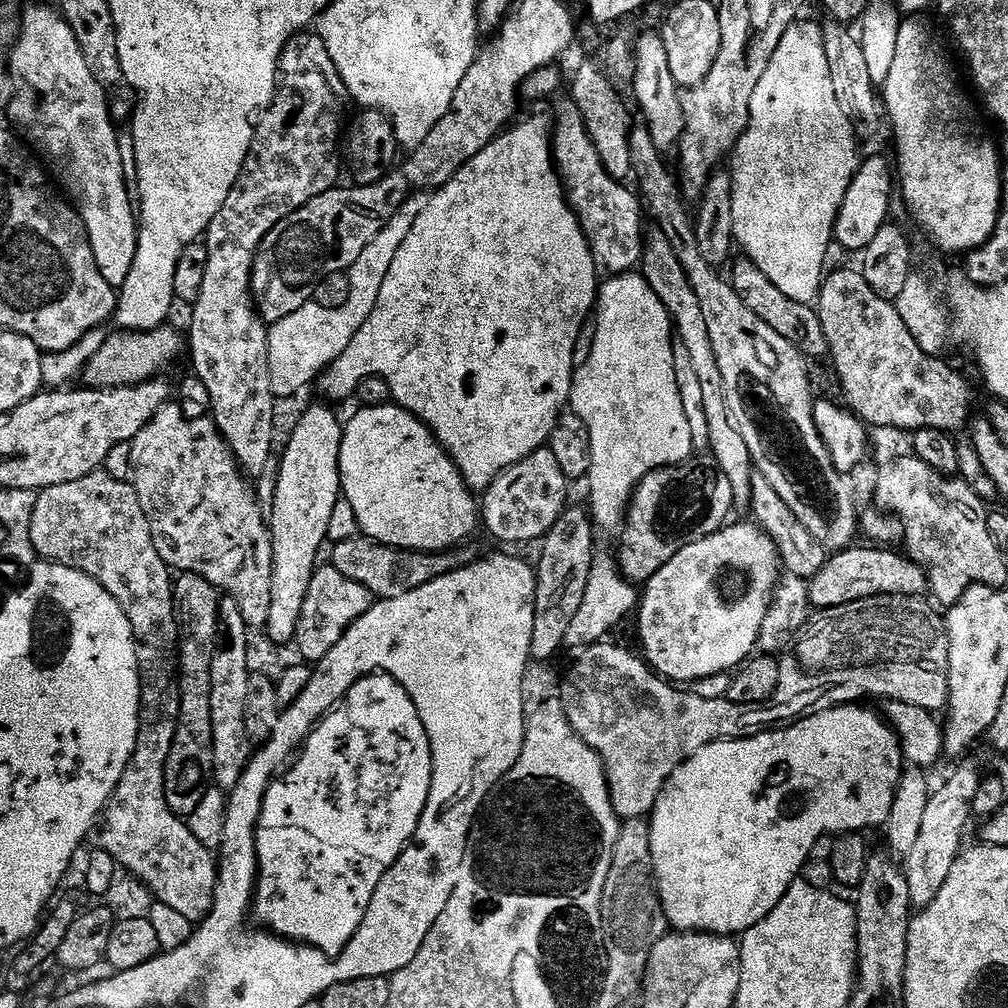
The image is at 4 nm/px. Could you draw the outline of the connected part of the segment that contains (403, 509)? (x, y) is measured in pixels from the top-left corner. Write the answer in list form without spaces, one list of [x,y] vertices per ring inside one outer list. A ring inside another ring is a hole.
[[[395,402],[374,406],[373,408],[361,407],[356,411],[360,412],[353,414],[352,421],[349,424],[347,421],[343,425],[344,437],[340,447],[340,491],[343,499],[348,500],[350,506],[354,506],[354,514],[358,518],[360,532],[367,539],[375,540],[378,544],[385,544],[391,548],[408,548],[411,552],[442,552],[459,548],[465,542],[468,542],[468,539],[476,532],[476,524],[478,528],[482,520],[481,513],[478,511],[478,500],[472,489],[466,486],[464,479],[456,468],[456,463],[452,461],[444,448],[436,441],[435,434],[418,417],[410,414]]]

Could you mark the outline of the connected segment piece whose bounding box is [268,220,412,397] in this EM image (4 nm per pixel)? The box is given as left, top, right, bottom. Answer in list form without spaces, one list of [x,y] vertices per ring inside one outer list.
[[[396,220],[396,224],[388,222],[366,250],[358,254],[358,262],[354,262],[346,273],[348,297],[342,306],[326,308],[311,300],[268,328],[268,369],[273,396],[294,394],[296,390],[311,385],[321,372],[331,368],[346,346],[354,342],[354,334],[358,334],[366,318],[370,318],[378,294],[382,294],[382,282],[386,282],[386,274],[390,274],[394,254],[398,254],[398,246],[402,246],[411,227],[404,224],[404,220]]]

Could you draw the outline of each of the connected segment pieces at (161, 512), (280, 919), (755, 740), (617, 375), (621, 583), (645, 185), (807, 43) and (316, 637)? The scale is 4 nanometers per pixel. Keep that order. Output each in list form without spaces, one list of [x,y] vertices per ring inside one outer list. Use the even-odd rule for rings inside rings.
[[[169,402],[160,407],[158,414],[142,426],[130,443],[130,483],[152,527],[154,546],[158,546],[158,554],[169,569],[180,574],[193,572],[206,578],[206,582],[238,602],[242,622],[246,622],[249,630],[267,629],[272,589],[272,533],[260,512],[253,485],[241,472],[228,443],[216,429],[216,421],[188,419],[179,403]]]
[[[373,674],[363,676],[362,679],[356,681],[355,686],[345,694],[344,699],[313,728],[312,733],[299,749],[295,760],[291,766],[283,769],[282,774],[277,775],[269,783],[264,795],[260,817],[256,822],[257,873],[254,899],[250,908],[254,916],[256,912],[256,920],[260,923],[257,925],[263,926],[269,933],[285,940],[299,942],[310,948],[316,948],[325,956],[335,958],[352,941],[358,926],[362,926],[374,890],[378,890],[378,882],[382,882],[386,870],[390,870],[390,866],[394,866],[394,862],[404,853],[404,848],[412,842],[412,835],[418,830],[418,822],[422,818],[426,798],[430,798],[432,747],[428,741],[426,726],[408,691],[392,676]]]
[[[859,703],[842,704],[835,708],[818,710],[813,716],[805,716],[775,730],[762,730],[757,736],[745,740],[716,740],[713,744],[702,746],[702,750],[698,750],[690,759],[676,767],[656,800],[656,807],[650,813],[650,846],[656,891],[660,893],[664,916],[673,929],[681,932],[711,932],[717,936],[730,937],[743,934],[762,918],[766,918],[766,914],[770,914],[770,910],[778,906],[791,884],[797,883],[798,877],[803,873],[804,863],[813,855],[812,847],[816,840],[822,839],[827,832],[829,837],[836,838],[841,834],[863,833],[863,828],[887,825],[896,797],[896,786],[906,767],[904,751],[887,719],[879,711],[871,712],[868,708],[860,707],[864,706]]]
[[[639,271],[613,276],[599,285],[594,309],[594,346],[590,350],[590,358],[586,358],[582,367],[575,369],[570,397],[571,411],[582,418],[588,431],[587,503],[597,529],[619,529],[625,523],[628,502],[646,474],[659,468],[675,468],[693,459],[690,426],[686,422],[682,394],[678,394],[678,382],[674,378],[673,340],[672,319],[666,306],[658,302],[658,294],[650,290]]]
[[[597,555],[592,561],[592,569],[588,575],[588,581],[584,587],[584,593],[580,599],[580,605],[578,610],[574,614],[574,619],[570,622],[570,630],[566,630],[566,638],[564,639],[565,645],[570,649],[583,650],[591,646],[592,644],[601,643],[628,615],[630,617],[637,611],[638,608],[638,592],[634,587],[631,580],[624,579],[623,572],[620,571],[617,561],[612,560],[608,556]]]
[[[643,126],[633,127],[630,138],[630,158],[632,159],[632,176],[636,180],[635,187],[642,197],[643,207],[650,217],[651,223],[666,234],[674,254],[678,254],[678,262],[682,262],[682,270],[686,270],[686,278],[698,294],[698,306],[702,306],[702,314],[706,317],[706,326],[710,330],[710,343],[714,345],[714,358],[718,358],[718,371],[722,373],[722,390],[726,398],[726,410],[732,425],[742,434],[746,441],[746,450],[750,450],[755,471],[774,486],[778,498],[794,510],[794,518],[814,534],[817,542],[825,550],[843,550],[853,543],[858,536],[858,507],[852,492],[848,489],[845,477],[832,464],[830,454],[822,442],[816,429],[816,419],[812,413],[814,395],[812,384],[808,381],[808,368],[805,357],[782,334],[770,330],[754,310],[746,310],[746,302],[734,294],[731,283],[727,279],[716,277],[717,269],[708,264],[698,250],[698,238],[693,217],[688,217],[689,205],[682,195],[681,185],[668,173],[664,166],[662,154],[654,146],[650,138],[650,130]]]
[[[797,19],[788,27],[786,34],[782,34],[782,42],[778,42],[778,50],[774,50],[770,66],[766,66],[766,74],[762,74],[758,86],[754,86],[750,118],[731,153],[730,173],[735,243],[744,247],[743,255],[753,260],[758,270],[762,270],[762,274],[766,274],[766,278],[786,294],[786,298],[812,304],[820,295],[828,247],[834,244],[836,216],[858,167],[858,138],[846,114],[842,114],[838,98],[834,98],[830,66],[826,66],[823,27],[804,19]]]
[[[331,566],[317,567],[310,578],[310,590],[306,590],[306,598],[302,602],[302,612],[298,618],[298,628],[294,648],[300,651],[299,659],[304,662],[319,662],[334,650],[346,634],[346,630],[357,620],[362,618],[372,608],[374,598],[366,586],[346,578],[346,574],[338,574],[338,570]]]

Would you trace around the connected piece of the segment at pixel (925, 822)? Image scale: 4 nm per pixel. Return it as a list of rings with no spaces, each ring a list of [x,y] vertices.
[[[972,758],[961,759],[957,763],[961,764],[953,770],[952,777],[937,792],[935,789],[929,795],[914,850],[910,850],[910,854],[903,861],[902,871],[910,886],[913,909],[925,908],[936,897],[938,890],[942,890],[942,882],[946,882],[946,877],[950,875],[950,866],[954,866],[956,857],[960,855],[965,843],[964,827],[967,826],[968,820],[973,819],[974,793],[978,791],[982,779],[979,762],[968,759]]]

